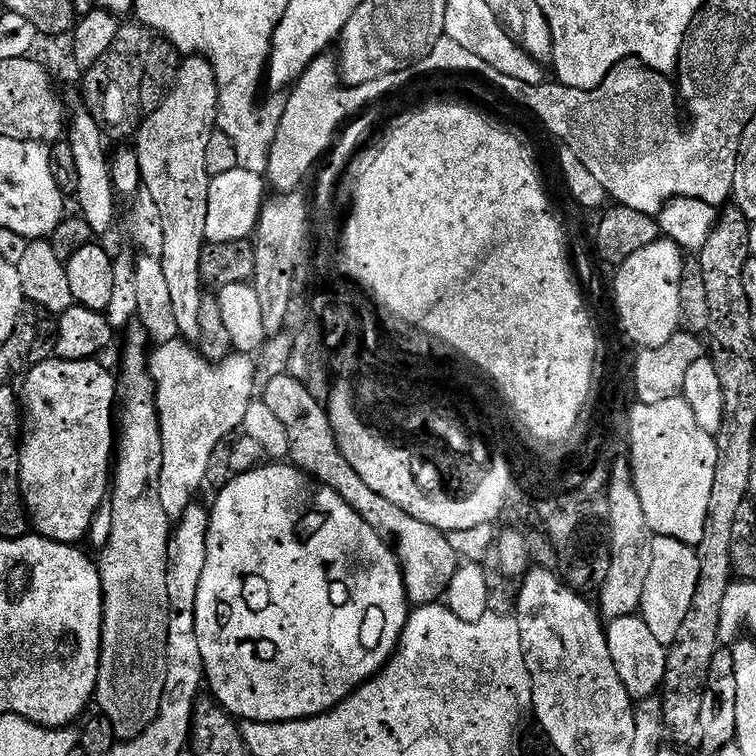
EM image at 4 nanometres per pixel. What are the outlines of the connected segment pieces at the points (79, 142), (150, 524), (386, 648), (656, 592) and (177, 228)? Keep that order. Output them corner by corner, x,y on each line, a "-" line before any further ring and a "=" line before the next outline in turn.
79,109
78,112
77,115
76,113
73,115
68,126
68,143
74,153
74,160
77,163
78,169
78,190
74,198
80,206
78,208
80,215
90,226
93,235
100,236
100,234
108,233
116,220
116,200
118,201
118,193
113,186
111,159
109,153
106,154
104,146
106,138
94,118
85,109
=
132,322
126,328
126,334
128,334
128,341
124,344
124,380
128,383
128,401
123,401
122,412
124,408
124,433
119,433
118,436
118,455
114,460
114,479
110,484
110,511
112,513
112,529
110,530
110,538
106,542
106,546
99,553
98,556
98,567
100,569
100,581
102,582
102,588
104,590
104,618
102,620
102,638
100,639
100,665
98,666
98,682
96,683
96,694
94,697
94,704
97,708
99,715
105,716
110,722
110,726
114,726
114,734
116,735
117,741
123,742
125,740
133,740
138,738
138,734
142,734
150,726
150,722
154,722
154,718
160,712
162,706
162,694
166,690
166,642
168,641
168,631
170,630
170,590
168,589
168,546
170,543
170,537
174,531
173,521
168,519
166,514
166,506
162,506
162,498
160,497
160,479
162,478
162,464
164,462
164,446
162,440
162,434
160,433
160,411
156,408
156,382
150,371
150,337
148,331
140,325
139,322
=
268,462
263,466
256,468
252,472
241,472
231,477
232,481
221,490
216,496
216,505
211,505
210,515
208,517
208,537
206,538
206,570
202,570
202,582
198,582
198,602
196,603
196,633
198,634
198,650
202,650
202,662
204,663
204,675
206,677
207,687
212,687
211,695
217,704
233,718
239,718
241,721
254,720
257,724
281,724
287,720
305,720
311,716
321,716
323,712
328,712
331,708
339,706
345,698
351,696
360,685
371,680
389,660
392,659
392,653
395,652
400,644
400,635
404,632
404,627
408,621
410,605
406,586
404,585
404,575
400,569
400,563
396,560
392,549
362,518
353,510
352,507
334,490
330,490
324,484
318,484
311,476
300,471
299,468
288,462
=
653,535
650,575
646,577
646,590
642,594
639,615
644,618
658,642
671,646
678,638
686,614
690,614
690,602
694,602
694,590
698,586
698,558
696,548
674,538
=
189,55
178,70
178,78
174,82
174,90
158,105
153,112
147,113
134,136
134,150
138,154
140,179
143,191
154,198
154,205
162,218
164,245
158,257
162,266
162,274
166,274
166,282
170,289
170,302
174,309
174,322
178,322
180,336
189,342
199,341
198,313
205,296
200,278
200,259
206,247
206,206
208,205
209,175
206,170
206,146
210,142
210,134
217,131
216,116
220,113
218,102
218,82
210,61
202,56

